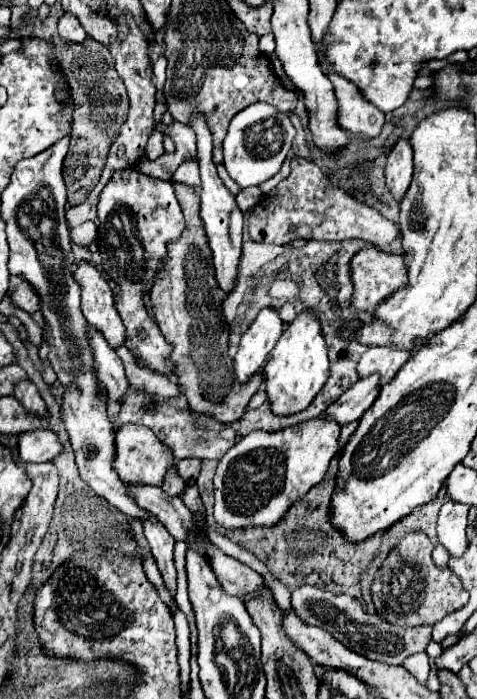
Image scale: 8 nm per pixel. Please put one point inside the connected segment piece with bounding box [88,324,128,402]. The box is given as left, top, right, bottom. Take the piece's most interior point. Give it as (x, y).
(109, 366)

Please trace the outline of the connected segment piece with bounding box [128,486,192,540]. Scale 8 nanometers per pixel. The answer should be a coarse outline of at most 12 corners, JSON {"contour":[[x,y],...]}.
{"contour":[[128,486],[136,504],[154,514],[176,540],[192,512],[158,486]]}

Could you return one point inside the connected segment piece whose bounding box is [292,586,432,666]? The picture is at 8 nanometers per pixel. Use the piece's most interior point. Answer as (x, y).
(343, 616)

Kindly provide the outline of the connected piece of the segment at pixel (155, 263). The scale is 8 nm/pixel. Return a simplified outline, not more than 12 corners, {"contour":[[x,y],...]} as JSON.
{"contour":[[116,172],[100,194],[102,270],[124,344],[172,376],[144,298],[186,226],[174,182]]}

